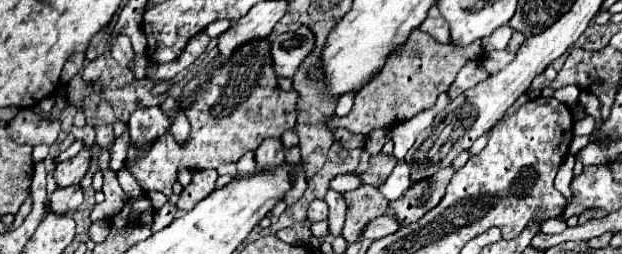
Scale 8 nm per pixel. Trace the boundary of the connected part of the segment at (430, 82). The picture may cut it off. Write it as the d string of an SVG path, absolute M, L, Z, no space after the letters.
M416 30L408 38L404 52L396 52L396 56L392 56L392 60L388 60L388 64L384 66L380 76L372 84L368 84L368 88L362 88L362 92L358 92L352 110L342 118L332 116L328 126L330 128L340 126L350 130L352 134L368 136L372 130L406 122L416 114L432 108L436 104L438 94L450 88L462 66L466 66L472 60L480 60L482 56L484 50L480 46L480 40L472 42L468 48L458 50L452 48L450 44L440 44L436 38L432 38L422 30Z

